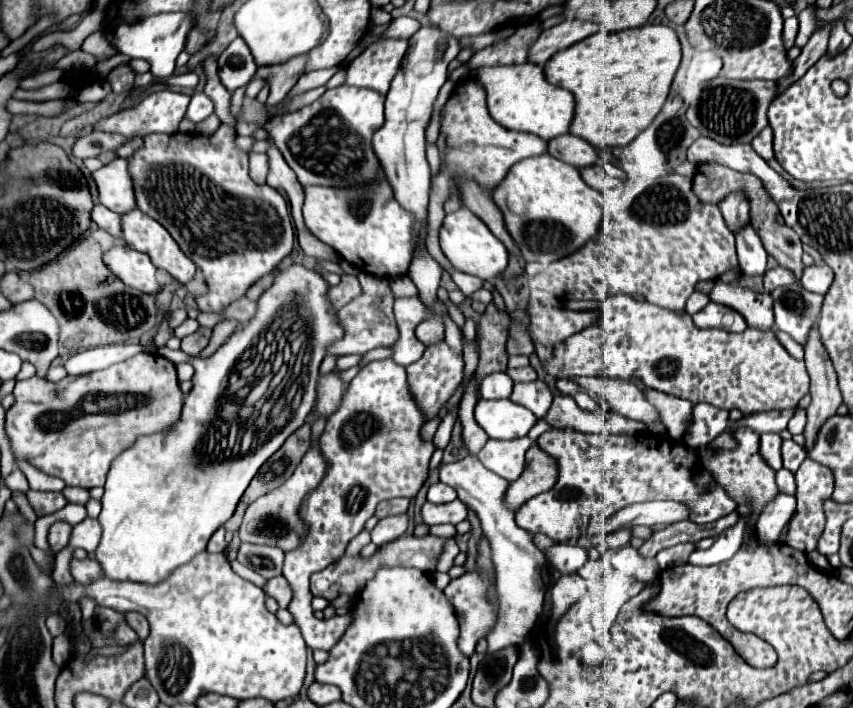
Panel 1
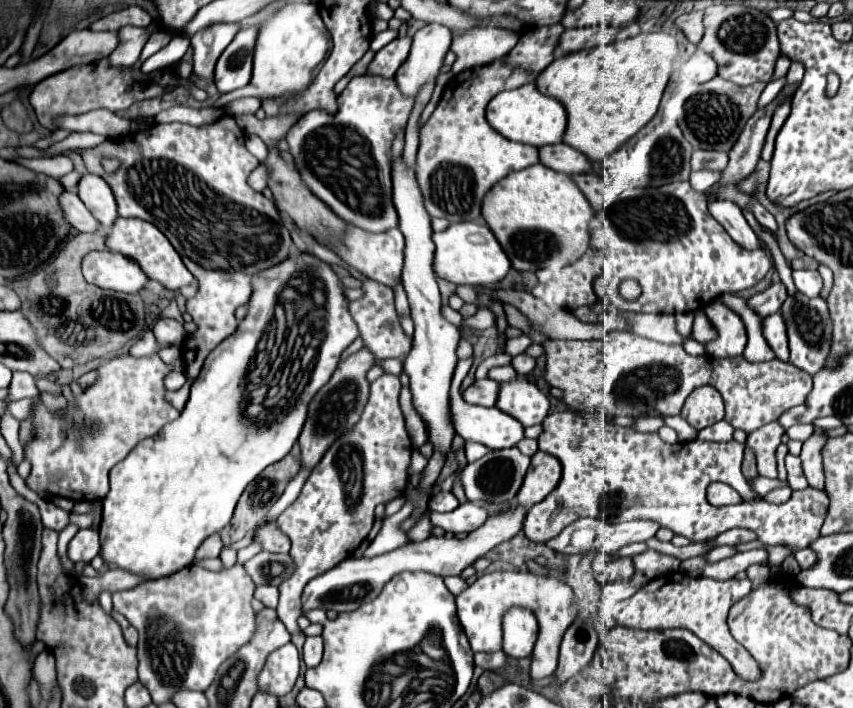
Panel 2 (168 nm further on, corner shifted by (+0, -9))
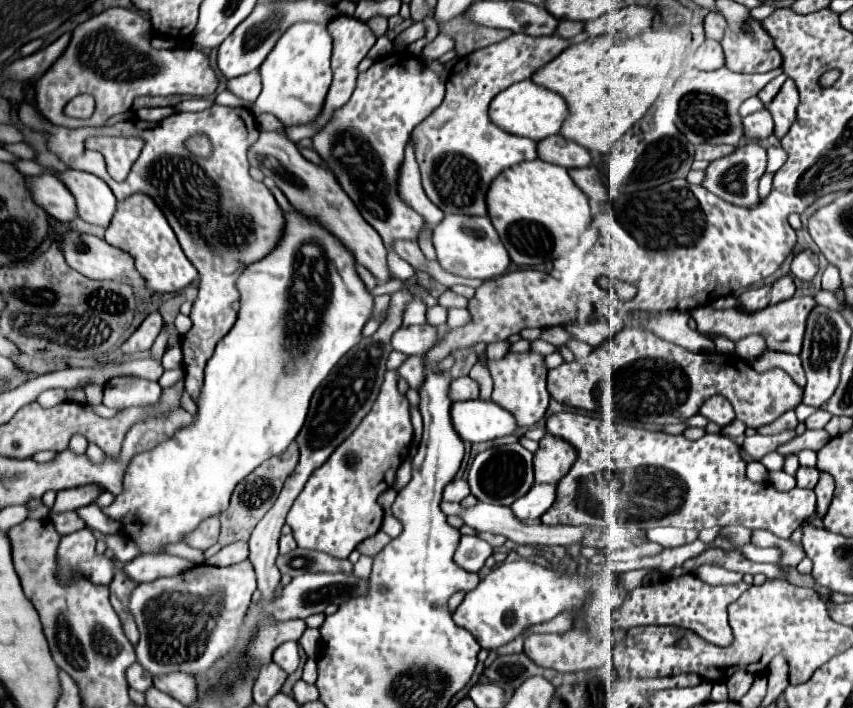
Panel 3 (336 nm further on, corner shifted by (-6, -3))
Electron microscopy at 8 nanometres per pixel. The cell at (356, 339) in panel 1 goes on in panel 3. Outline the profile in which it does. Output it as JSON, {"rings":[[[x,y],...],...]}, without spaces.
{"rings":[[[400,326],[392,336],[392,348],[410,356],[410,354],[424,354],[436,344],[436,328],[426,326]]]}

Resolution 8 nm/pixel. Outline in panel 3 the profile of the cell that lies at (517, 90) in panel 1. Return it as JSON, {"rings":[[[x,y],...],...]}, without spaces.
{"rings":[[[522,80],[510,88],[506,88],[504,92],[500,92],[492,102],[490,102],[490,120],[500,126],[502,130],[516,134],[516,136],[524,136],[524,138],[532,138],[534,142],[540,142],[548,136],[554,136],[560,132],[564,120],[568,118],[568,106],[566,102],[556,94],[550,92],[548,88],[542,88],[538,84],[534,84],[532,80]]]}

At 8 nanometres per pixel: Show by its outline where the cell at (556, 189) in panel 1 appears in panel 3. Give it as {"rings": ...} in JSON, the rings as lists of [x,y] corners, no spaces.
{"rings":[[[544,160],[522,162],[496,176],[490,184],[486,204],[502,244],[518,266],[554,262],[578,244],[580,234],[592,222],[588,196],[574,184],[568,170]]]}

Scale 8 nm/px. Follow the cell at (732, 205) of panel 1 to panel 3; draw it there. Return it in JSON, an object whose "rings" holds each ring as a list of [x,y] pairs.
{"rings":[[[760,110],[744,118],[744,138],[746,140],[764,140],[772,136],[772,132],[774,132],[774,122],[768,110]]]}

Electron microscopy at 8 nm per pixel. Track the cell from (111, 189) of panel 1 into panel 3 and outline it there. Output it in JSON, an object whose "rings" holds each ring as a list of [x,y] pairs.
{"rings":[[[66,170],[60,178],[72,188],[72,194],[76,194],[80,220],[106,228],[116,212],[116,196],[110,186],[102,178],[80,170]]]}

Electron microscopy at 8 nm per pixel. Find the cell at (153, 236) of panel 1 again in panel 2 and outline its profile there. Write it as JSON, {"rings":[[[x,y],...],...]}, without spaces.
{"rings":[[[118,218],[106,236],[106,246],[112,252],[120,252],[124,256],[130,256],[132,260],[138,262],[144,274],[148,274],[150,280],[160,282],[168,290],[178,290],[186,284],[194,282],[194,276],[188,272],[184,262],[180,260],[178,252],[172,248],[168,238],[150,222],[144,222],[140,218]]]}

